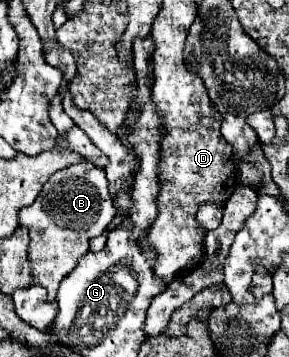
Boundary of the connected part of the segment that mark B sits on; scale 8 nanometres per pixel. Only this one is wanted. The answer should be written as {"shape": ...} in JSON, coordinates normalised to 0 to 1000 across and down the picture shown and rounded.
{"shape":[[[304,451],[242,462],[242,468],[187,485],[152,513],[152,529],[138,535],[131,557],[111,574],[97,574],[97,580],[83,580],[69,591],[69,630],[104,641],[104,697],[97,697],[97,714],[104,714],[111,776],[125,782],[125,793],[138,793],[145,804],[166,810],[166,838],[194,832],[194,810],[201,810],[208,787],[235,765],[249,765],[249,754],[263,748],[270,725],[304,709],[311,664],[353,658],[367,630],[394,613],[394,602],[401,602],[401,580],[388,569],[388,552],[374,546],[374,507],[367,507],[360,473],[325,462],[325,457],[304,457]]]}

